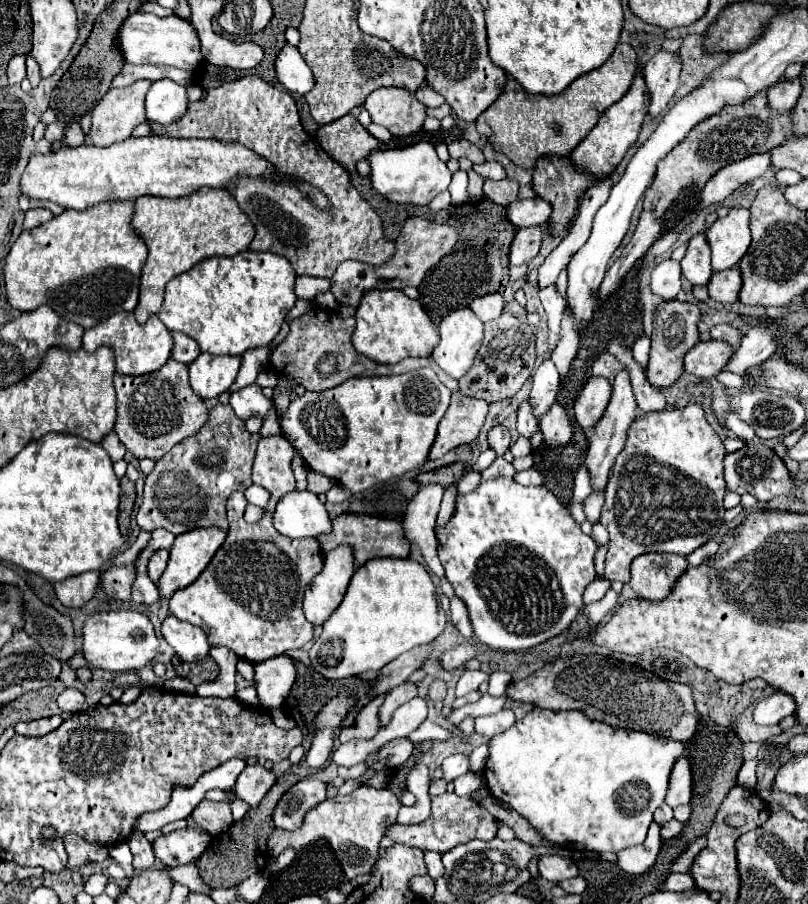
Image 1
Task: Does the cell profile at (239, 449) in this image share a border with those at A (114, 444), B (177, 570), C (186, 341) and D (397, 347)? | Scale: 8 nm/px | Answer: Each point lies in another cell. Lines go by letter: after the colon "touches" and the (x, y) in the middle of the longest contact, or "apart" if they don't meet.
A: apart
B: touches (203, 527)
C: apart
D: apart

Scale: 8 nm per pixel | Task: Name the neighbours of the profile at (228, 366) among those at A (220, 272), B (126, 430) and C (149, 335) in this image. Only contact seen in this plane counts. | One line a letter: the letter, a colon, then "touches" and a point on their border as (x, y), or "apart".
A: touches (221, 354)
B: touches (190, 384)
C: apart

